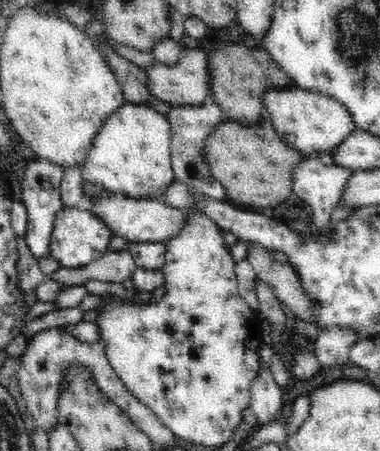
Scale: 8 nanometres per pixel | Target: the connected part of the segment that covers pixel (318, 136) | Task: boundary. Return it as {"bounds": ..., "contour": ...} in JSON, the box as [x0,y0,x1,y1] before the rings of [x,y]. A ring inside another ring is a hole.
{"bounds":[265,88,356,155],"contour":[[[302,88],[290,90],[269,90],[265,96],[266,117],[274,123],[274,131],[281,140],[303,155],[336,149],[344,144],[344,138],[354,134],[356,122],[344,104],[328,98],[326,94],[312,92]]]}

